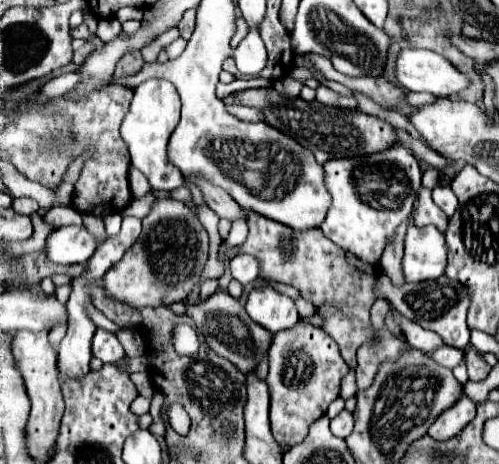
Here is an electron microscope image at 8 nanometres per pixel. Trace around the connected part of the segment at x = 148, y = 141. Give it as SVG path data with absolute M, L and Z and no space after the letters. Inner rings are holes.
M157 78L145 80L143 84L139 84L135 88L135 96L133 96L129 114L125 116L125 120L121 124L121 136L129 146L131 164L147 176L153 190L175 190L175 188L184 186L190 190L193 201L198 207L207 206L198 188L185 184L179 168L175 168L167 160L167 140L169 140L171 132L175 130L175 126L179 124L179 108L181 108L179 94L171 82L157 80Z

